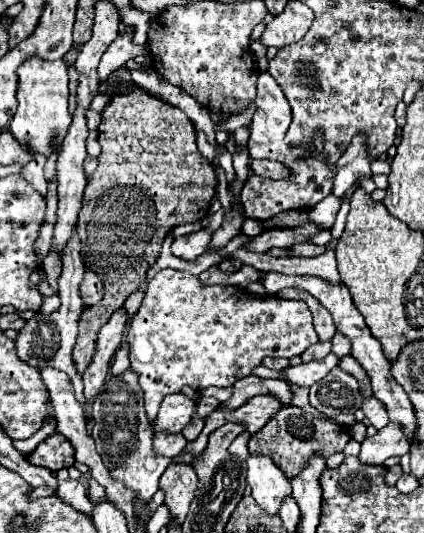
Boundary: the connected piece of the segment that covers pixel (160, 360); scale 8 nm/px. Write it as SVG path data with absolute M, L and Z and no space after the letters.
M162 269L158 271L150 281L148 281L148 287L146 287L146 295L144 295L144 301L138 309L138 313L134 315L132 323L128 325L128 343L130 343L130 361L132 361L132 369L136 369L136 373L140 375L140 387L144 391L144 405L146 405L146 413L148 413L148 421L154 423L156 421L156 415L158 415L158 407L162 403L162 399L170 393L180 393L180 389L184 385L190 385L192 389L200 391L200 389L206 389L206 387L230 387L234 385L238 379L244 379L252 373L254 367L258 367L262 363L264 357L286 357L286 359L292 359L292 357L300 357L310 345L318 343L318 335L314 331L314 325L312 325L312 315L310 315L310 309L308 305L304 305L304 301L292 301L292 299L282 299L282 297L276 297L276 295L266 295L266 297L256 297L252 295L250 291L242 291L240 287L224 287L224 285L202 285L198 281L198 277L186 273L186 271L176 271L176 269Z

